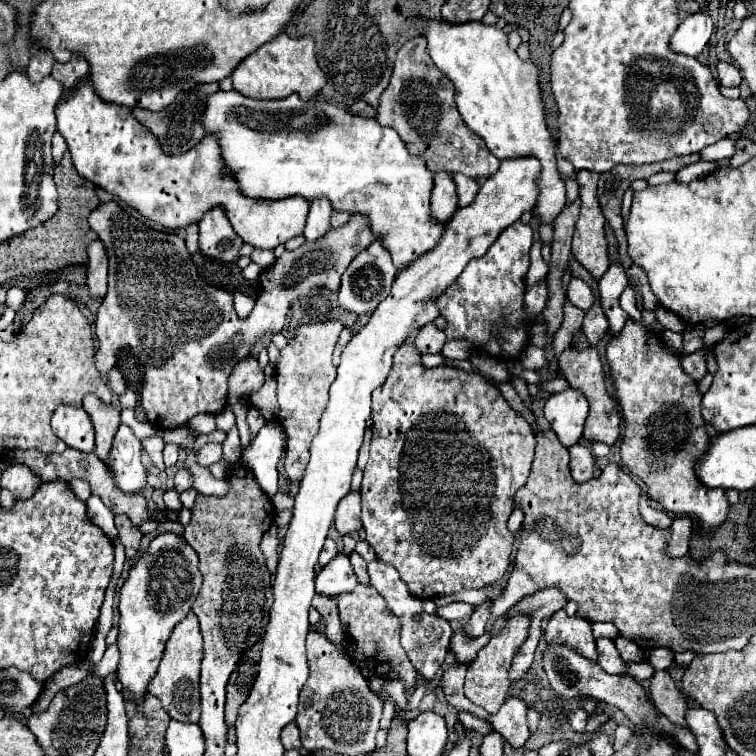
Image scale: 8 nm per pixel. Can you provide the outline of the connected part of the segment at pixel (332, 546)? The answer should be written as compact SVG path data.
M328 538L326 542L324 542L324 548L322 548L322 552L320 552L320 566L326 566L334 556L338 554L338 548L336 548L336 542L332 540L332 538Z

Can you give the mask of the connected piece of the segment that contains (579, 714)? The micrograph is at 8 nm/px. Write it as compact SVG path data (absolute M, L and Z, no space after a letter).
M578 708L578 710L570 710L566 718L568 718L568 722L572 724L572 728L576 732L585 733L585 727L587 725L589 715L583 709Z

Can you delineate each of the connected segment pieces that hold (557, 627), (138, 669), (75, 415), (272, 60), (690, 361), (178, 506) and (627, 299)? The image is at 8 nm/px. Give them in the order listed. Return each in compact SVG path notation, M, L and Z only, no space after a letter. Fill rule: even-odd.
M558 610L546 626L544 638L548 644L570 644L576 652L582 652L592 664L598 662L596 642L592 638L592 626L580 616L566 616L564 610Z
M170 532L156 536L130 570L128 580L120 588L120 626L116 642L120 648L118 678L128 700L136 704L144 702L148 682L158 672L164 644L172 628L190 612L200 586L202 576L198 570L198 554L182 536Z
M58 406L52 416L52 430L66 446L82 452L94 450L92 420L80 406Z
M280 34L278 40L268 42L250 56L246 56L246 60L242 60L242 64L238 64L238 68L234 70L232 80L234 80L234 90L248 98L276 100L296 92L300 94L302 100L308 100L322 90L322 86L326 84L326 74L320 70L316 62L312 36L292 38L288 34Z
M698 350L694 354L686 354L682 358L682 368L684 372L688 372L694 380L700 380L708 374L708 368L706 368L706 360L704 360L704 350Z
M174 488L166 490L166 494L164 494L164 504L166 504L168 510L174 510L174 512L180 512L180 510L182 510L182 502L180 502L178 492L176 492Z
M627 287L623 291L622 296L620 296L620 306L622 306L622 308L628 312L628 316L630 316L631 319L638 322L643 322L643 319L635 319L636 298L635 292L631 287Z

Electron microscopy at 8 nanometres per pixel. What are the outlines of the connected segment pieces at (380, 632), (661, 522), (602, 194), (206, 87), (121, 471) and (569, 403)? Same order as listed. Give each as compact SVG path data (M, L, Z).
M358 584L352 594L332 596L332 600L338 604L342 632L348 634L358 644L358 650L364 654L364 658L370 664L374 664L378 656L380 656L380 662L384 662L384 668L380 668L380 678L390 678L390 682L400 680L406 692L414 688L420 676L400 646L400 620L388 610L384 598L372 586Z
M644 490L640 492L640 514L642 514L642 518L644 518L648 524L652 524L652 526L656 526L656 528L662 528L662 530L672 524L672 518L670 518L666 512L654 510L654 508L650 506L650 498L644 496Z
M694 154L694 156L674 156L670 160L658 162L658 164L630 164L630 166L616 166L610 172L600 174L600 182L598 182L598 200L602 206L602 212L608 220L608 224L612 226L616 238L618 238L618 250L620 252L628 252L626 248L626 238L624 238L624 226L622 226L622 216L620 216L620 202L624 192L630 188L630 184L638 178L650 178L656 172L678 172L688 164L700 162L702 156Z
M216 82L196 84L188 92L180 92L176 96L176 100L162 112L150 112L150 110L144 110L144 108L134 108L132 114L140 120L140 124L144 124L160 140L160 146L166 154L182 154L182 152L188 152L194 144L198 144L204 138L206 130L204 130L204 124L202 124L202 116L204 116L206 100L208 100L210 94L214 94L218 90L220 90L220 86Z
M120 424L110 448L110 458L114 482L126 494L140 494L148 486L148 474L140 462L140 454L142 444L128 426Z
M568 388L548 398L544 416L556 432L560 444L564 448L572 448L582 438L584 420L588 416L588 402L582 392L574 392L574 388Z

